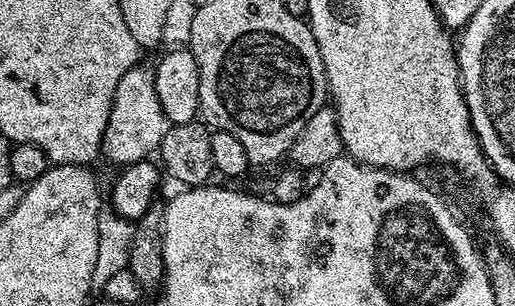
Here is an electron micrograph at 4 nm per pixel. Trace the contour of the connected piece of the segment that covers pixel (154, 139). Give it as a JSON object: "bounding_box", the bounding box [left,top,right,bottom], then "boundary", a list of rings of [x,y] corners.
{"bounding_box":[104,64,166,164],"boundary":[[[138,64],[123,72],[123,80],[119,80],[119,88],[115,88],[111,116],[105,129],[104,157],[120,164],[146,161],[152,155],[149,153],[160,147],[166,129],[165,113],[159,104],[159,96],[155,96],[153,70]]]}

